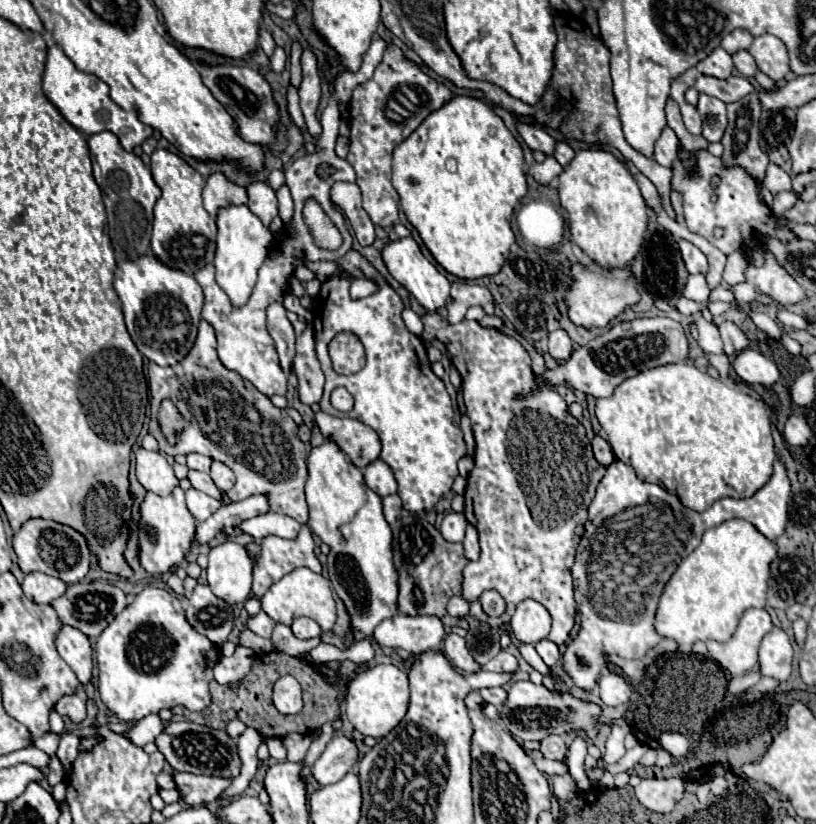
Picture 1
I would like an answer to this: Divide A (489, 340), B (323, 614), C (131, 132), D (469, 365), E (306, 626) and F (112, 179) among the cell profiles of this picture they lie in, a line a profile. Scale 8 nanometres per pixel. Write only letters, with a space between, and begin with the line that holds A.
A D
B
C
E
F

